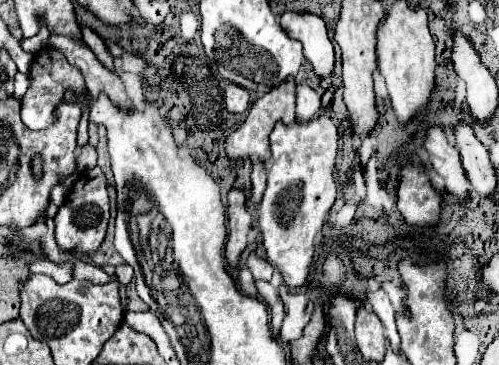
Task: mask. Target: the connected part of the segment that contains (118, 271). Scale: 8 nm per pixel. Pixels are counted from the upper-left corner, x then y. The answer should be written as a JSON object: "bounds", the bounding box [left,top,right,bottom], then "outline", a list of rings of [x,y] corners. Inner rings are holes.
{"bounds":[115,264,134,286],"outline":[[[124,264],[115,268],[115,274],[120,284],[127,286],[134,277],[134,270],[131,266]]]}

